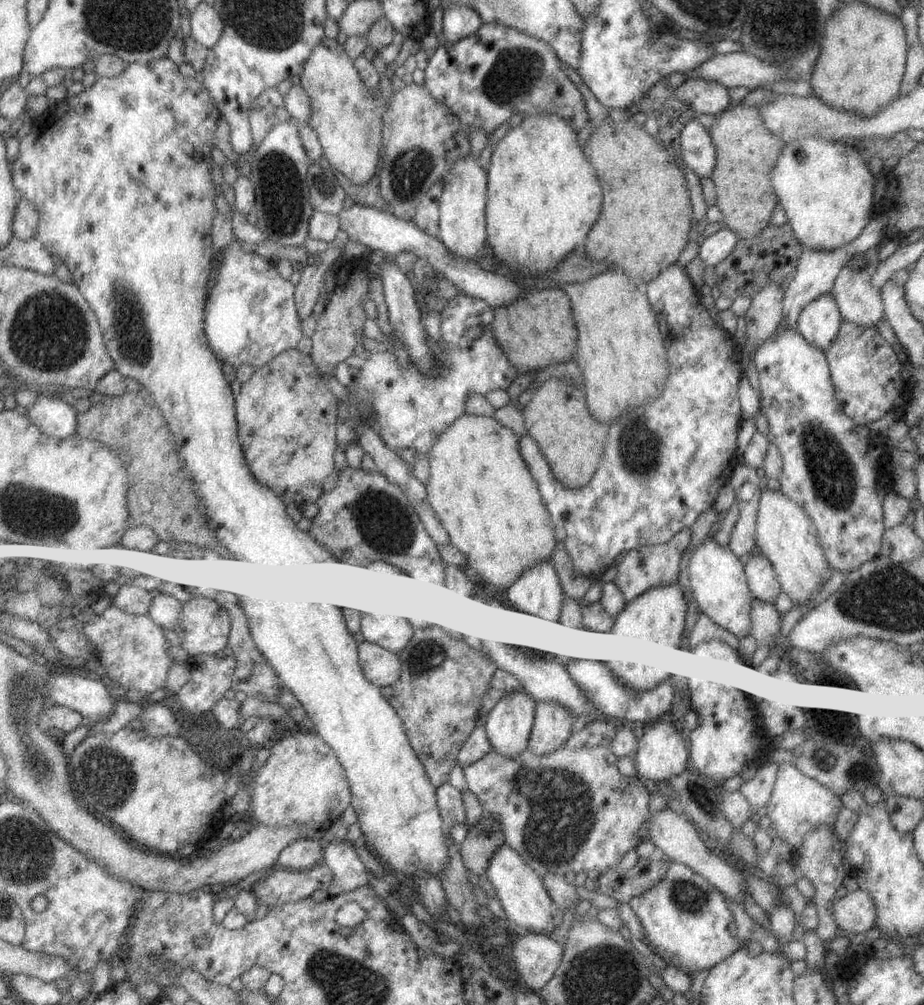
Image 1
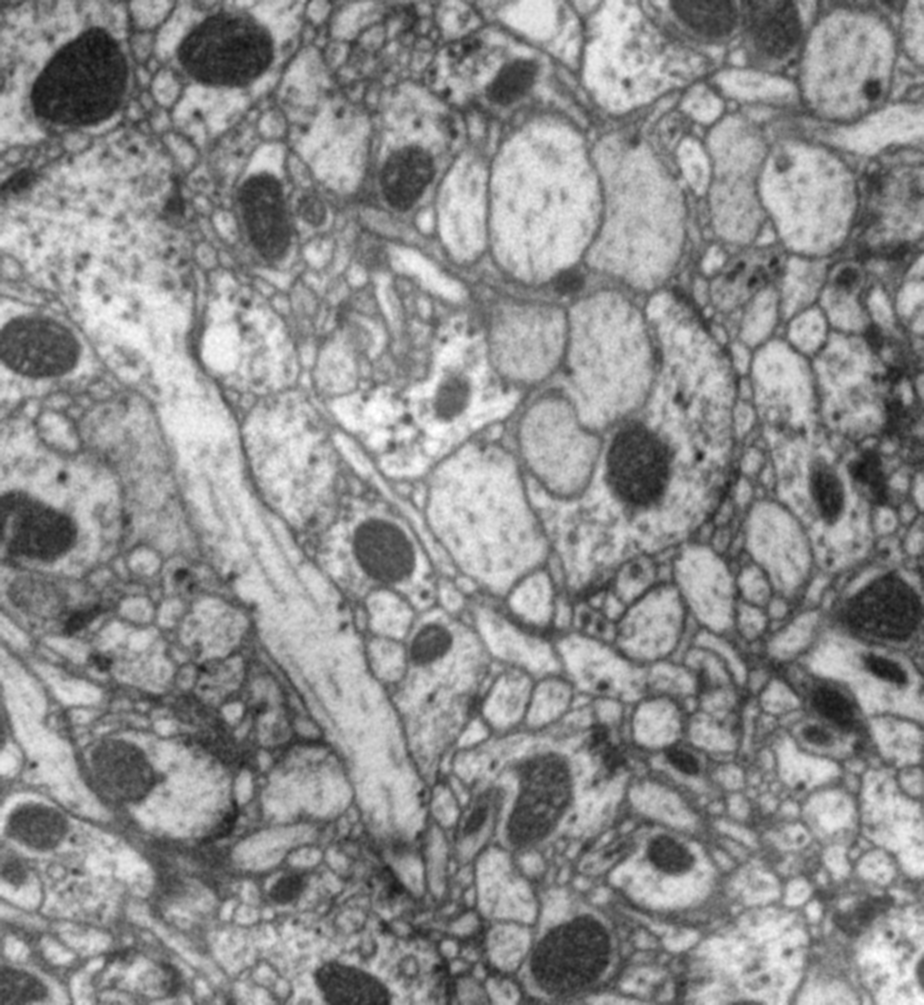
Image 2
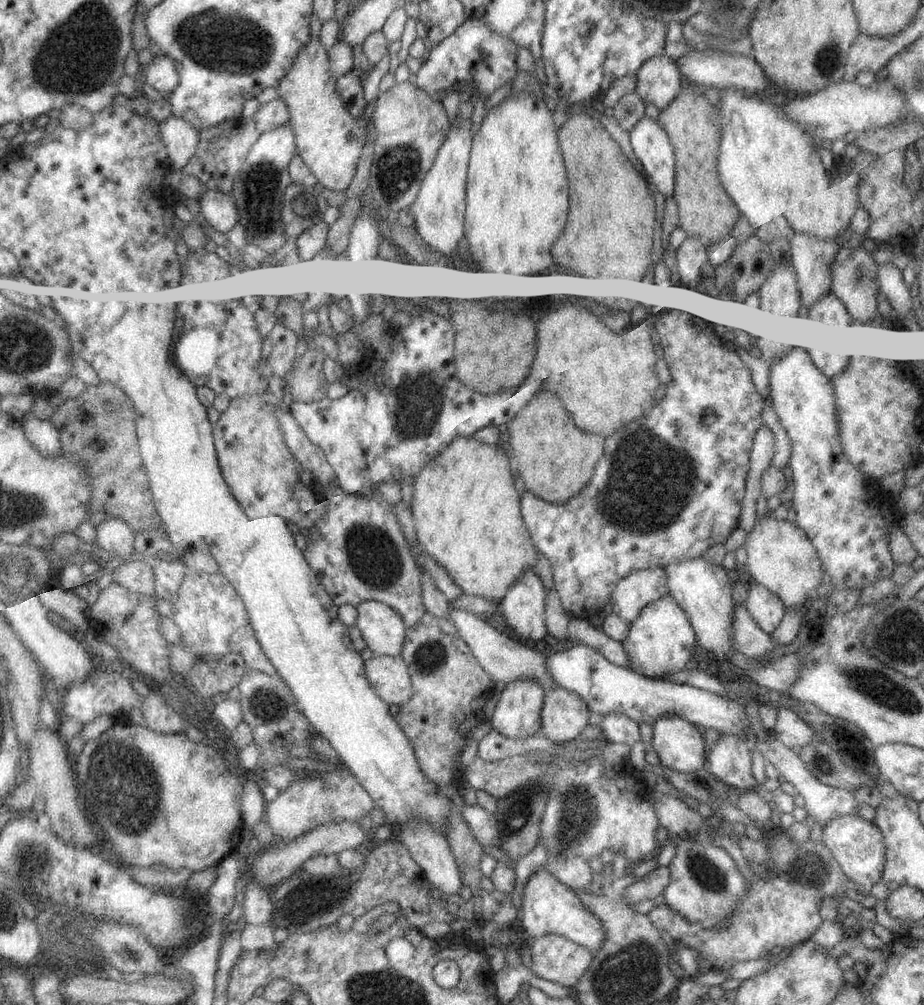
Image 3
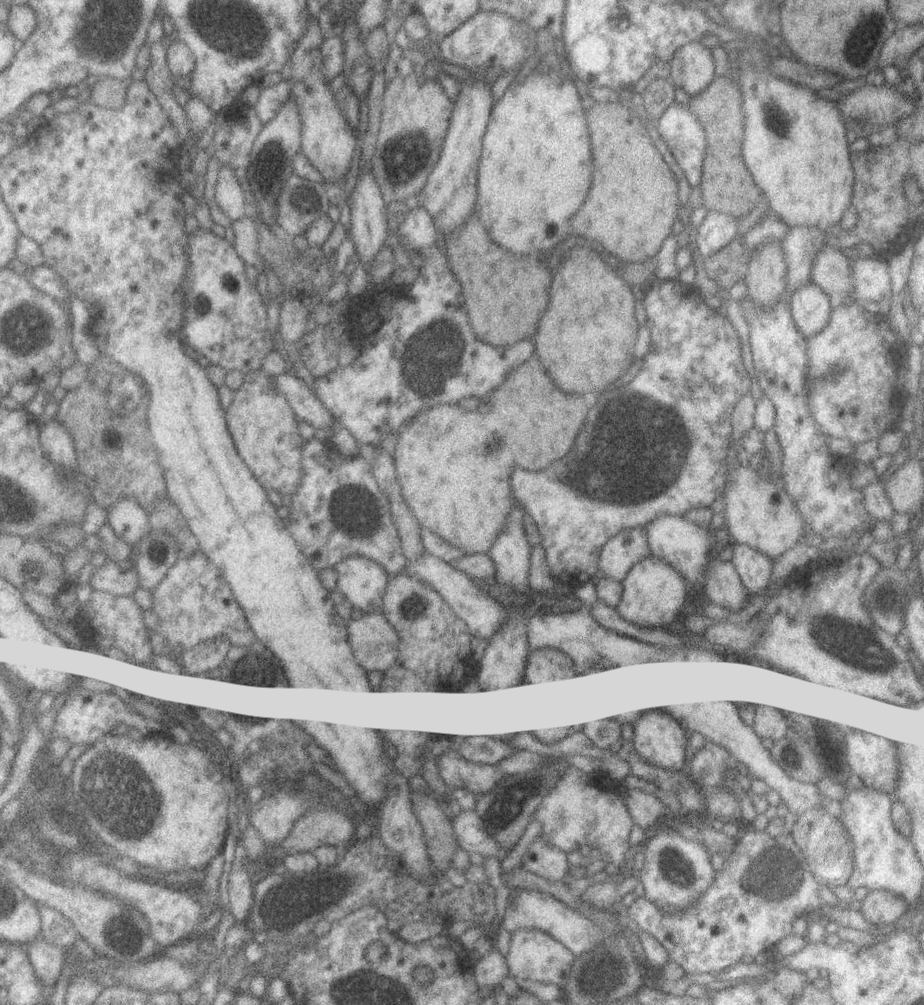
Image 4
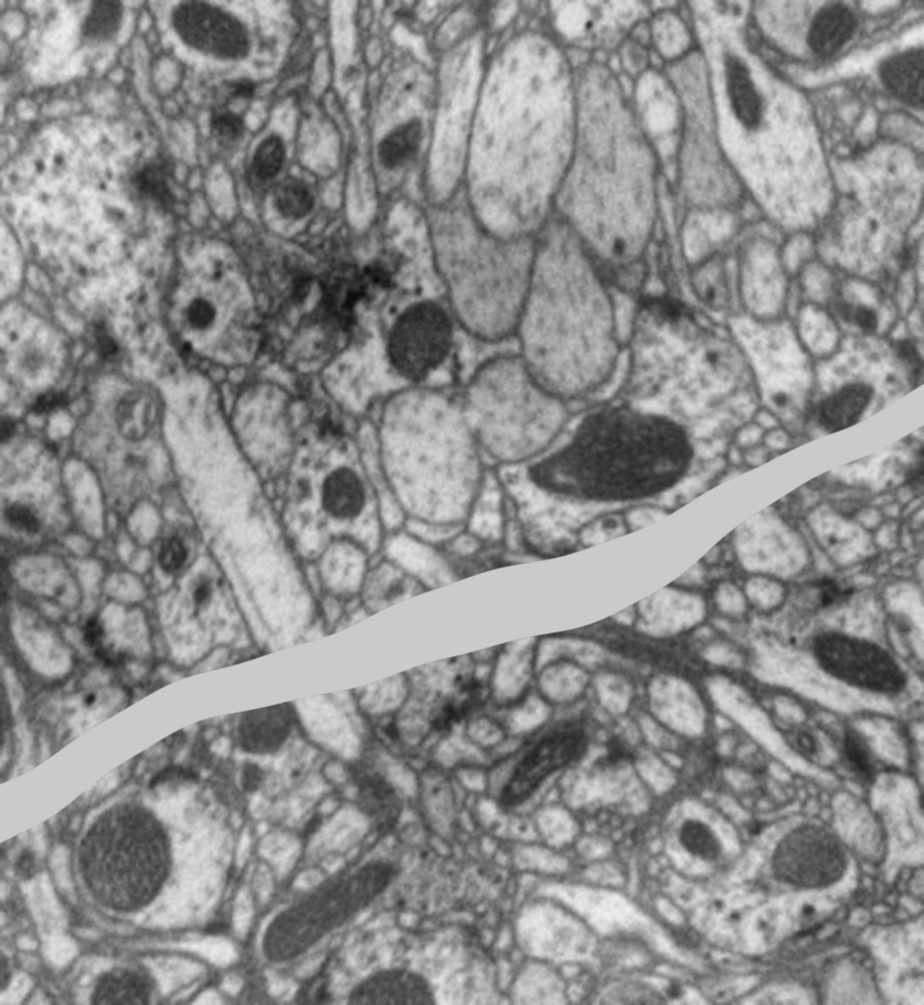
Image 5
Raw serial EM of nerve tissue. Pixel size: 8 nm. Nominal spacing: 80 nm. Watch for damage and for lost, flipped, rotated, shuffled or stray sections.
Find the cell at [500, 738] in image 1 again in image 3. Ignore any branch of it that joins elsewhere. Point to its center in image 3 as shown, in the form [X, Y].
[518, 714]

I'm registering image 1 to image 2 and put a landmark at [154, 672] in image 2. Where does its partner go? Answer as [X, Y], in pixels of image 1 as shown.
[143, 667]

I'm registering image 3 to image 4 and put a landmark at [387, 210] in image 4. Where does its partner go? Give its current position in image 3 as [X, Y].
[379, 216]

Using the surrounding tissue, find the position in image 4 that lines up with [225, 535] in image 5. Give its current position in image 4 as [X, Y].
[217, 532]

